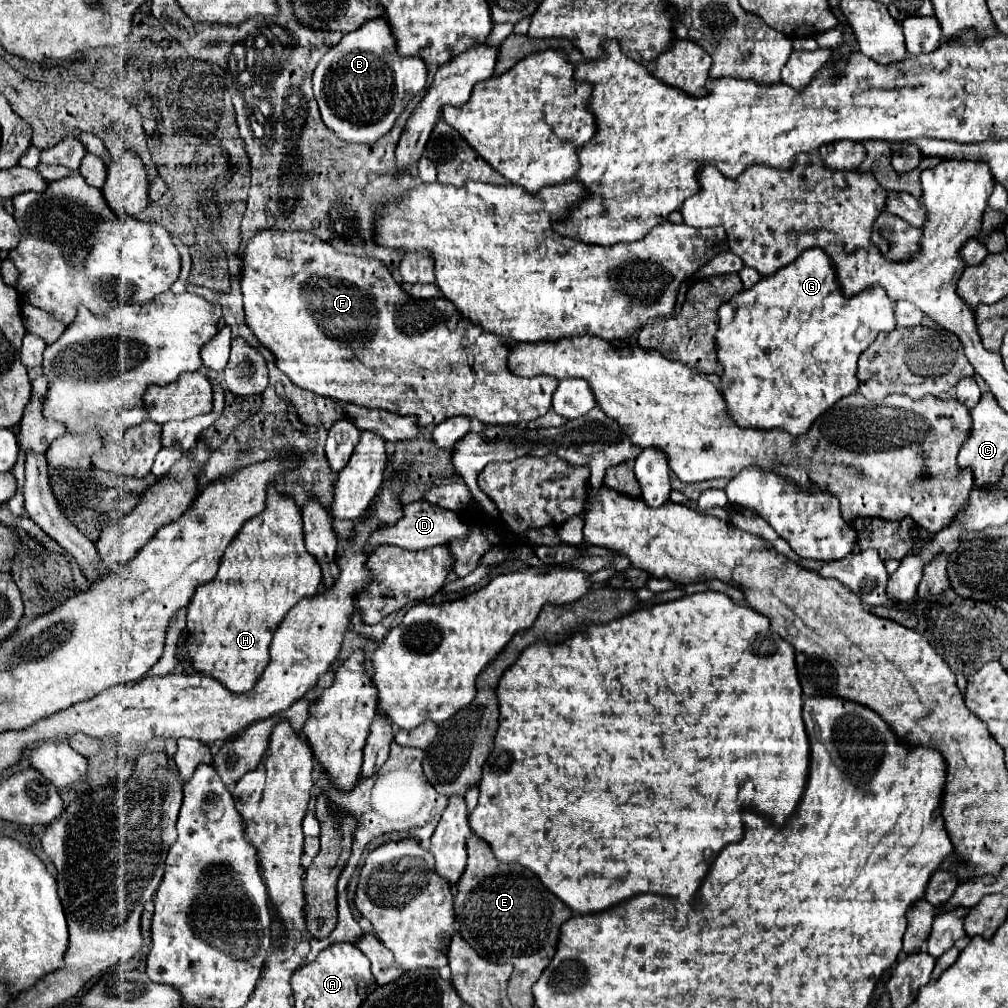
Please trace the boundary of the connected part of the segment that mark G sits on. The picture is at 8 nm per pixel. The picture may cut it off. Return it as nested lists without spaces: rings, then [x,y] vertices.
[[[807,249],[803,251],[791,265],[779,269],[775,275],[771,277],[761,277],[751,289],[745,289],[741,293],[737,293],[733,299],[729,299],[727,303],[723,303],[717,311],[719,317],[719,327],[715,333],[715,349],[717,349],[717,359],[723,365],[723,373],[719,377],[719,391],[723,393],[725,405],[727,405],[727,413],[731,413],[731,419],[737,425],[743,427],[753,427],[753,429],[785,429],[791,435],[801,435],[807,433],[807,429],[813,425],[813,421],[825,413],[829,407],[833,407],[841,397],[851,395],[857,391],[857,359],[859,355],[869,347],[869,343],[881,333],[881,331],[891,331],[895,329],[895,311],[893,311],[895,303],[887,297],[887,293],[881,287],[873,287],[867,289],[855,297],[845,297],[837,285],[835,279],[835,269],[829,261],[829,257],[819,251],[819,249]]]

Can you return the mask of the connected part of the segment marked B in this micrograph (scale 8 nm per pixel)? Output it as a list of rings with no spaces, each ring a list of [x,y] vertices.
[[[371,19],[357,31],[343,35],[343,39],[327,51],[313,71],[313,91],[321,109],[323,123],[335,131],[343,141],[351,143],[373,143],[391,131],[397,117],[403,113],[407,103],[425,89],[427,69],[419,57],[401,57],[395,51],[393,35],[385,19]]]

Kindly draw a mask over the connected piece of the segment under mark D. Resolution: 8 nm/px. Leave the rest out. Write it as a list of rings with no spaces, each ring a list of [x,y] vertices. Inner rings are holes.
[[[417,501],[403,505],[403,517],[395,525],[381,525],[371,533],[367,539],[365,547],[375,547],[375,545],[397,545],[403,549],[429,549],[435,545],[445,545],[453,537],[465,537],[467,535],[467,525],[461,521],[461,517],[455,511],[441,509],[437,505],[431,505],[427,501]]]

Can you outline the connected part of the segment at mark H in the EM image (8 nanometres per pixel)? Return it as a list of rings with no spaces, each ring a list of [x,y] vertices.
[[[271,487],[265,511],[249,519],[229,543],[215,579],[197,587],[193,601],[187,607],[187,627],[177,641],[177,659],[193,659],[191,663],[195,671],[211,675],[231,693],[251,691],[269,663],[269,645],[279,623],[303,597],[315,595],[319,583],[321,569],[315,557],[305,549],[299,507],[295,507],[291,497],[283,497]]]

